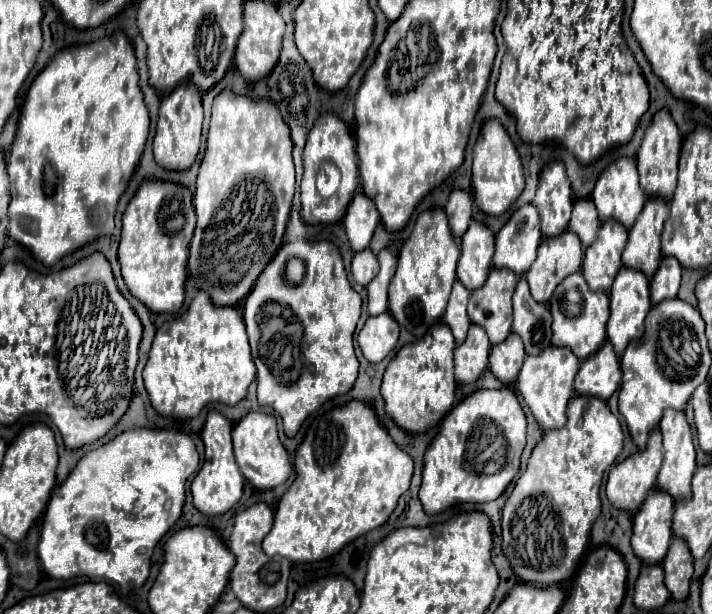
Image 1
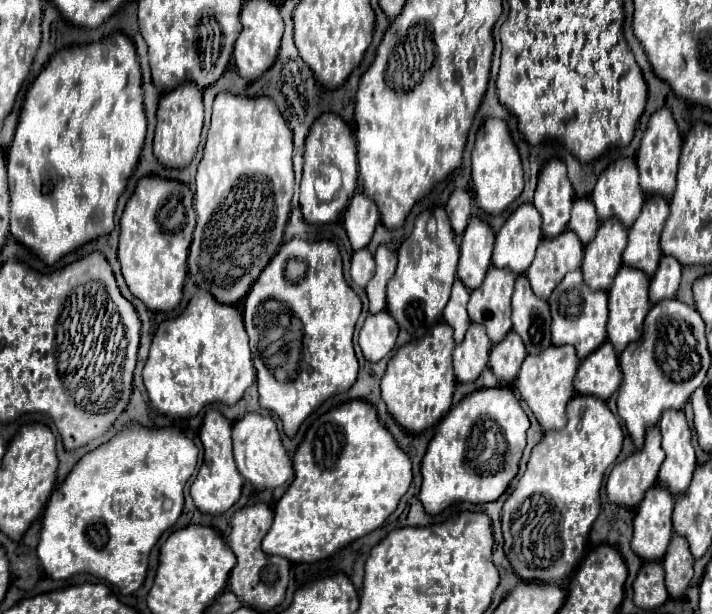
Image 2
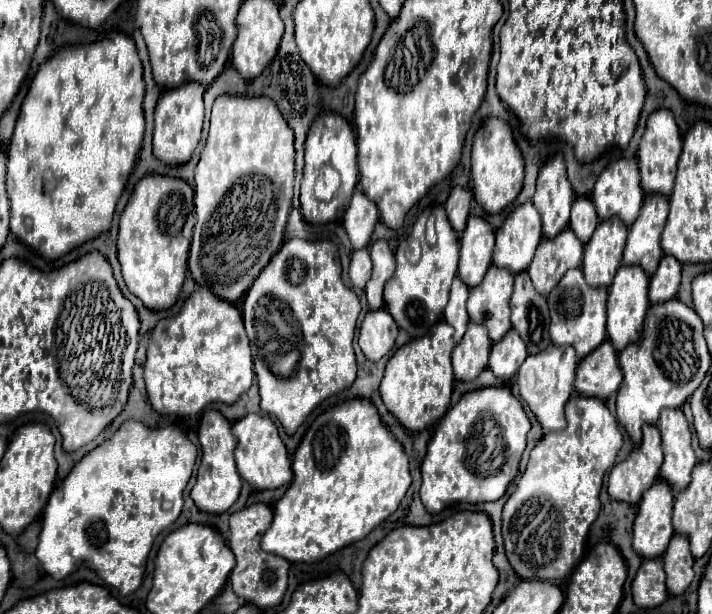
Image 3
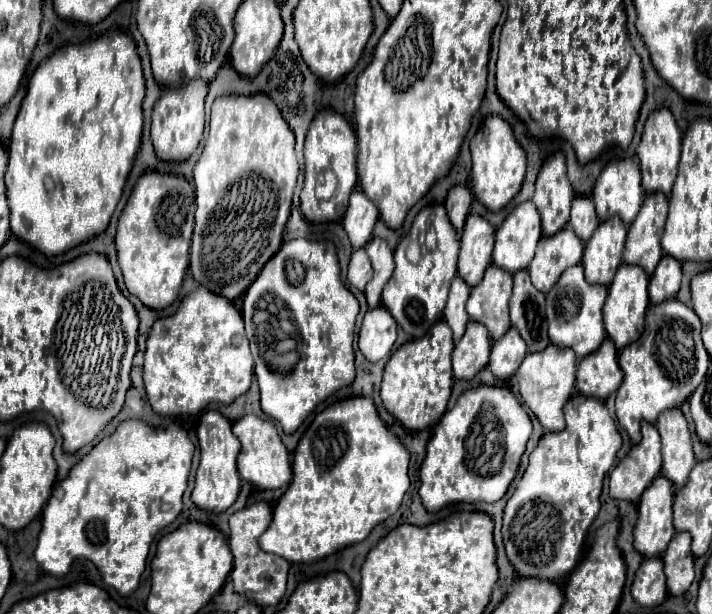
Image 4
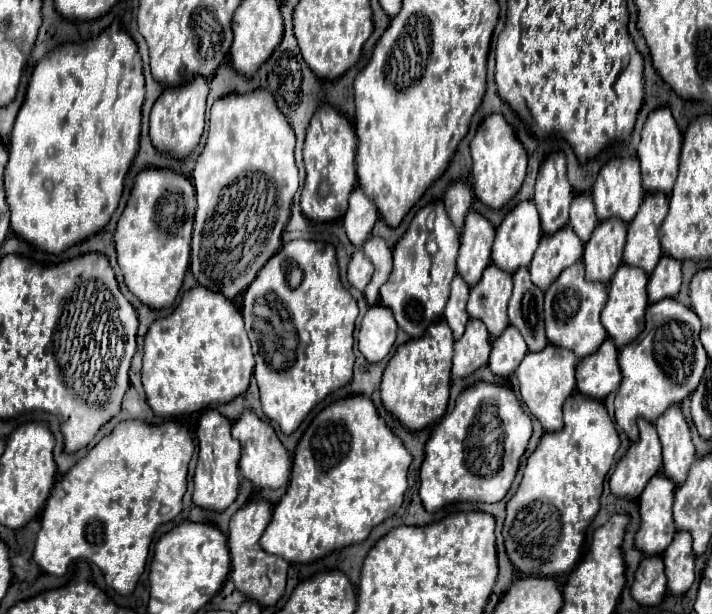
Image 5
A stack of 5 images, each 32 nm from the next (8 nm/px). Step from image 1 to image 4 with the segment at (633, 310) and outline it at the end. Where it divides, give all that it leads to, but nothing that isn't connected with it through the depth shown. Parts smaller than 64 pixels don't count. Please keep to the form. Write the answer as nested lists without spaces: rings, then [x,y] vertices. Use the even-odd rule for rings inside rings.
[[[622,264],[608,286],[608,300],[604,306],[604,328],[608,332],[608,338],[614,342],[618,350],[628,346],[632,340],[640,338],[640,332],[644,330],[644,314],[648,308],[648,276],[640,266],[628,266]]]

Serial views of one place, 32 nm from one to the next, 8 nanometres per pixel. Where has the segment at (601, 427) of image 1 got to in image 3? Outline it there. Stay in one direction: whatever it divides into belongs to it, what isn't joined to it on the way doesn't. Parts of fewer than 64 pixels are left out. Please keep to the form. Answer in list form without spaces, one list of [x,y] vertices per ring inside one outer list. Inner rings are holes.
[[[572,396],[566,404],[568,426],[560,432],[548,432],[530,452],[526,472],[516,484],[516,492],[508,498],[502,512],[502,536],[506,546],[506,556],[520,578],[536,580],[562,580],[572,574],[584,556],[584,540],[590,524],[600,512],[600,488],[606,470],[614,464],[618,450],[622,448],[622,434],[616,418],[608,412],[600,398]]]

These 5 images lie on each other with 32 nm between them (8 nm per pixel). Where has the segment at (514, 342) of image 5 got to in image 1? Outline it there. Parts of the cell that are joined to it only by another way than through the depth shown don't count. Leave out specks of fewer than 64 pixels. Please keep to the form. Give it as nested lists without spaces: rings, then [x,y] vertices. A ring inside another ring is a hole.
[[[514,332],[500,344],[496,344],[492,348],[492,356],[490,356],[490,370],[492,374],[506,386],[514,384],[522,362],[526,358],[524,352],[524,344],[520,340],[520,336],[516,336]]]

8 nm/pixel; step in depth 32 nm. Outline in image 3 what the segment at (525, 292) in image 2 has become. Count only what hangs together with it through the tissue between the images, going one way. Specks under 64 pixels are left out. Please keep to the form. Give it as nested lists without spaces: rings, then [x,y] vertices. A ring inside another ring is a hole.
[[[526,270],[514,276],[514,294],[510,300],[510,308],[512,328],[518,330],[520,338],[528,346],[528,352],[534,354],[548,348],[550,346],[548,304],[546,298],[532,288]]]

